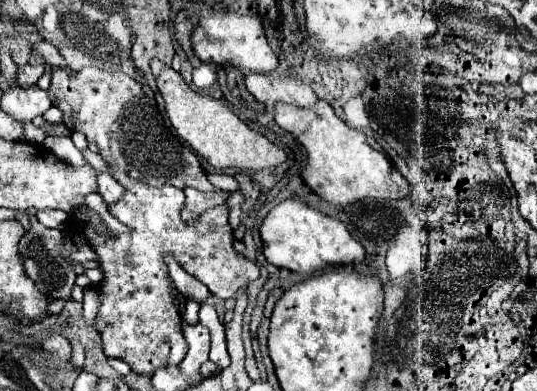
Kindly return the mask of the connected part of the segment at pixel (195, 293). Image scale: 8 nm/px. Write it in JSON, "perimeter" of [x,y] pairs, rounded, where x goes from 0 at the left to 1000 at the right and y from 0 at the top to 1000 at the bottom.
{"perimeter":[[[311,657],[311,673],[315,673],[315,703],[318,703],[318,714],[322,714],[322,724],[337,754],[345,754],[348,765],[363,765],[367,775],[378,775],[389,760],[389,739],[374,719],[367,719],[352,698],[345,698],[322,668],[322,657]]]}

